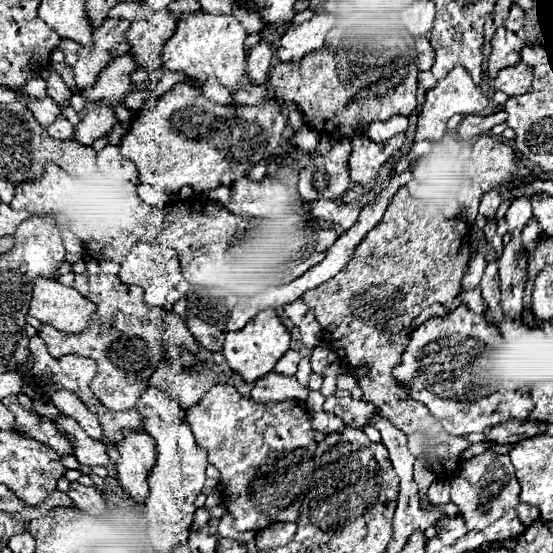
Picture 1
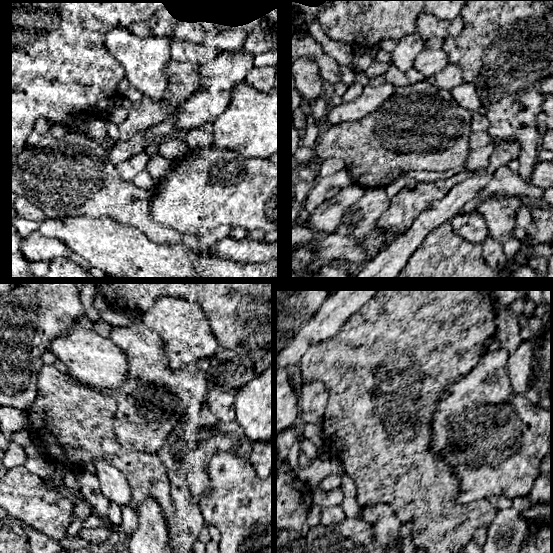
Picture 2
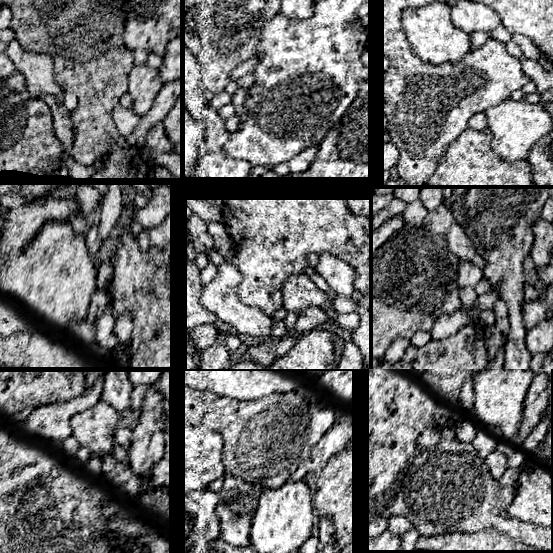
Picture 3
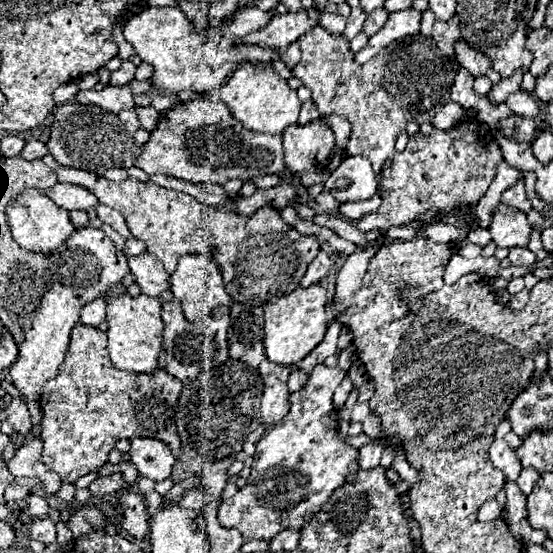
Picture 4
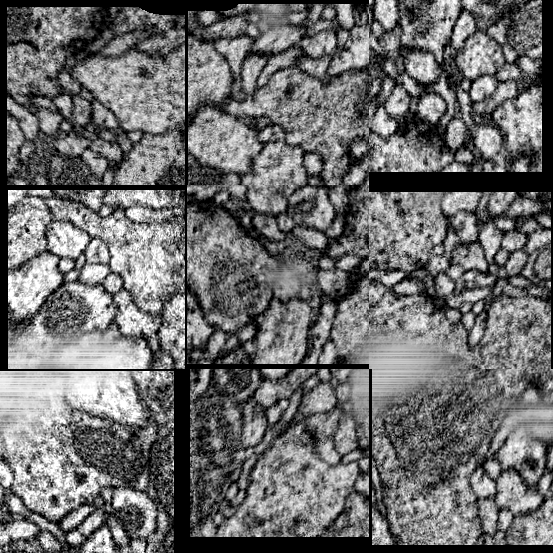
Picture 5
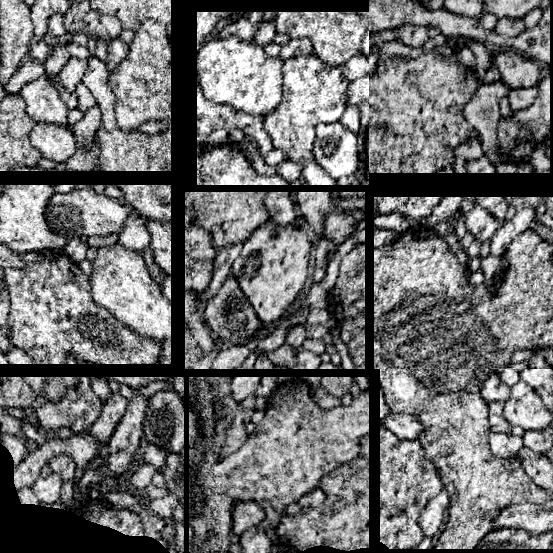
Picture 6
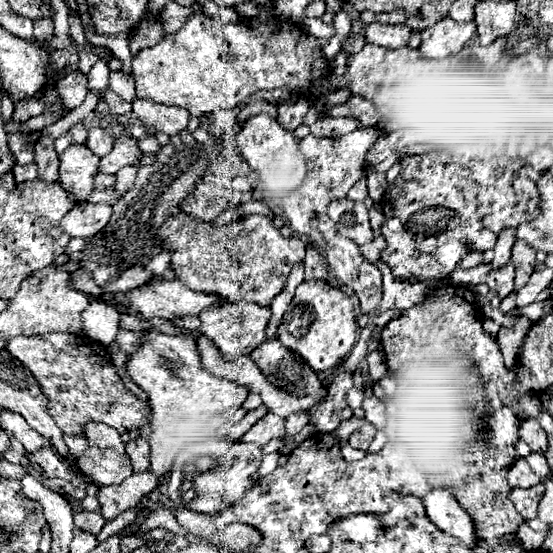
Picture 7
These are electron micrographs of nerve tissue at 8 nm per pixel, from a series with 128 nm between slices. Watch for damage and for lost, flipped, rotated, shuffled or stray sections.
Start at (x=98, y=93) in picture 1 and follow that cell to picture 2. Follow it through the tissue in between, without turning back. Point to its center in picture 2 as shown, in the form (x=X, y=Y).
(x=203, y=107)

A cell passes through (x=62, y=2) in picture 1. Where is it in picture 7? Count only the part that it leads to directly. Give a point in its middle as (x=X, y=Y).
(x=212, y=64)

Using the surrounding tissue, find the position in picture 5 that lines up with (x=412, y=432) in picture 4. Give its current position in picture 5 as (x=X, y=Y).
(x=399, y=458)

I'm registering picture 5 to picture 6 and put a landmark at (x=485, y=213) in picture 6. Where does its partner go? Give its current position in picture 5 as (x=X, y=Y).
(x=466, y=279)

